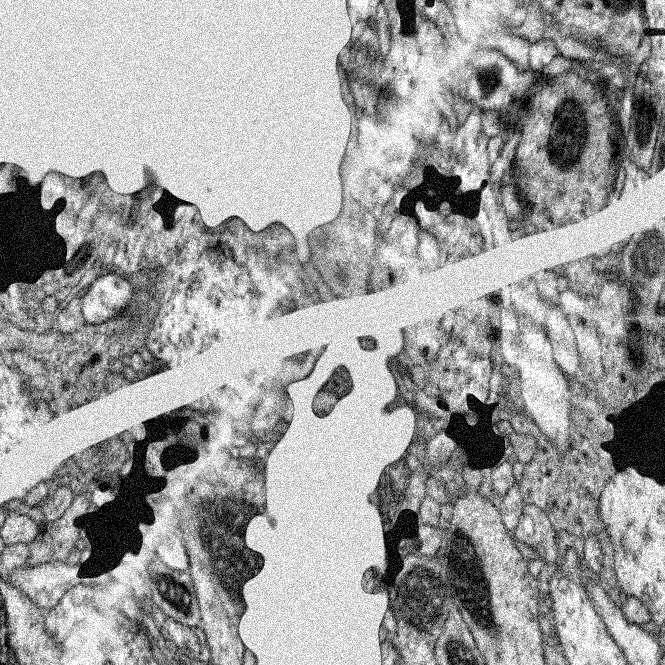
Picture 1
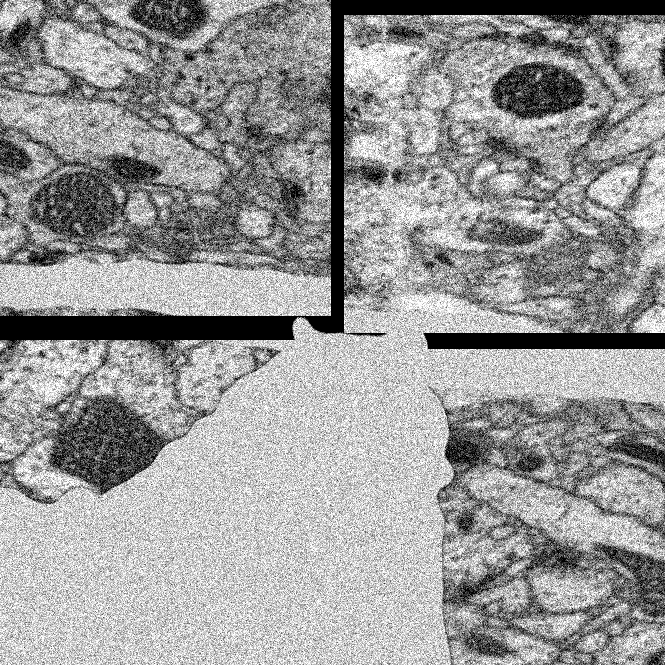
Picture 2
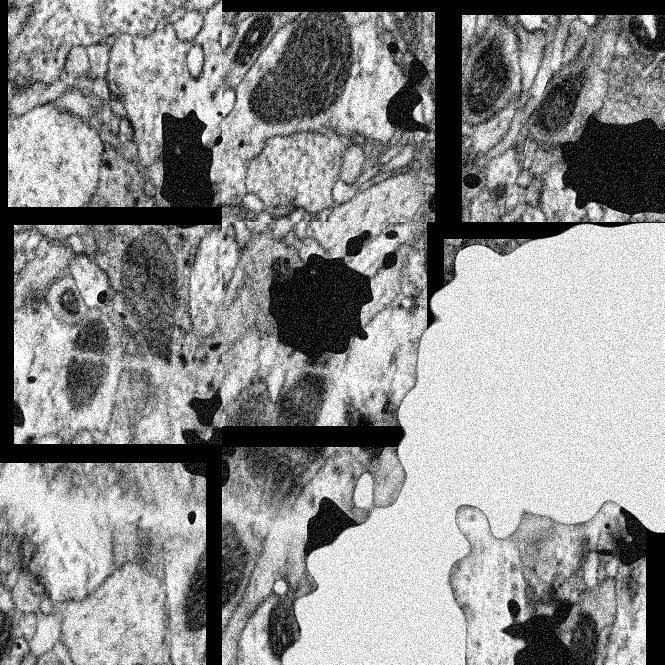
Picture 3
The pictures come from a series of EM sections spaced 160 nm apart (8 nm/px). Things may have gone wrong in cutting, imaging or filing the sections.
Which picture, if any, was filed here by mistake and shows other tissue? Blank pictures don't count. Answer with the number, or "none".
none

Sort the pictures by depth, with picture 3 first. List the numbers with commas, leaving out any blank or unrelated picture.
3, 1, 2

